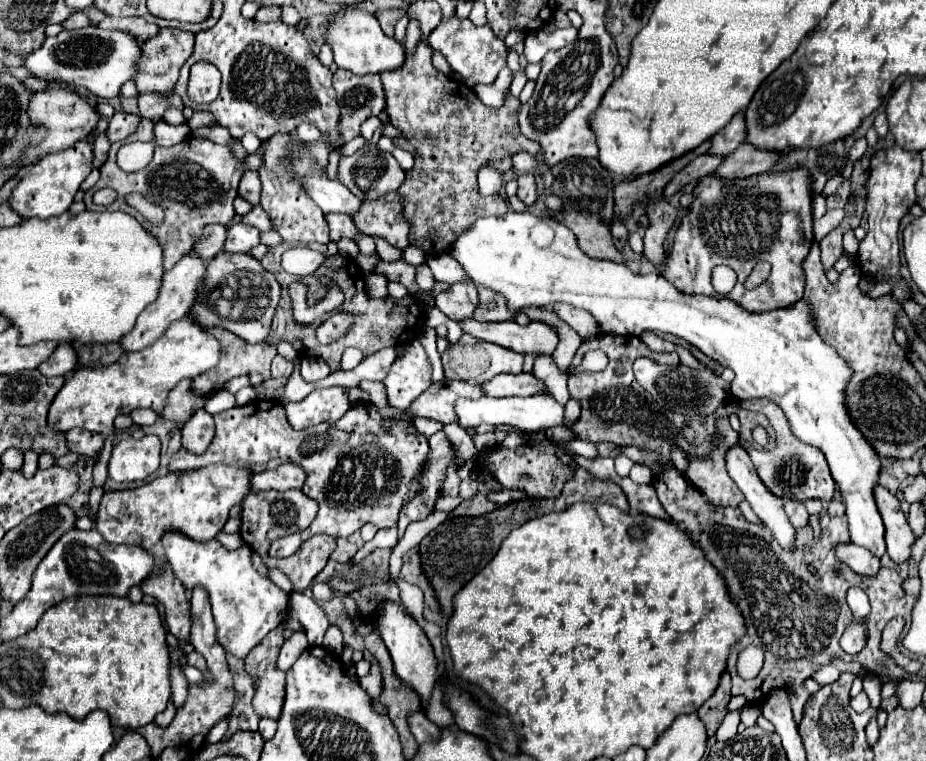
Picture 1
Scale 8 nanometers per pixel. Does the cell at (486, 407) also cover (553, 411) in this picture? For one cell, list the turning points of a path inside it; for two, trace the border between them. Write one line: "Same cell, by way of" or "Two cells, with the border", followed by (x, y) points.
Same cell, by way of (500, 411)

